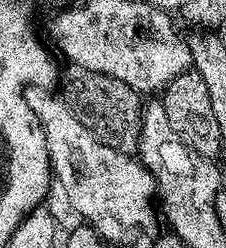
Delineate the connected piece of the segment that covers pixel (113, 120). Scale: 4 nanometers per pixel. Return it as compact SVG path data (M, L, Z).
M68 63L65 67L60 71L60 93L77 120L111 149L134 155L139 147L143 117L142 95L128 83L101 74L100 71L87 70L73 63Z

